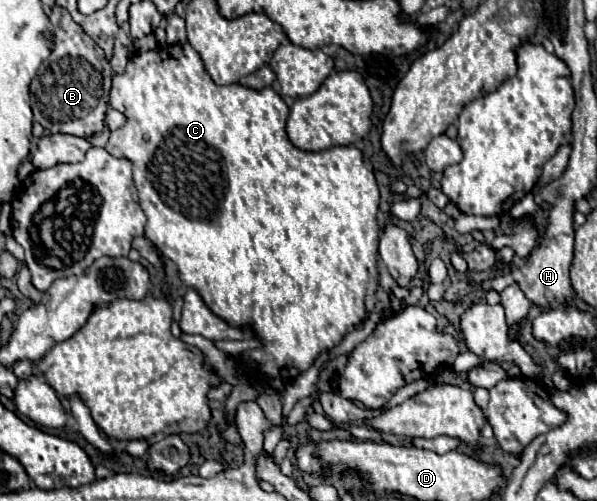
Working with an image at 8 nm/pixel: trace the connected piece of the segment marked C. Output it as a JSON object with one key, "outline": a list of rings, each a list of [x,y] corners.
{"outline":[[[171,45],[165,49],[151,49],[145,53],[135,53],[127,69],[123,73],[113,75],[111,85],[111,107],[127,115],[127,123],[111,133],[111,141],[107,141],[105,149],[115,155],[129,159],[133,165],[133,183],[139,193],[139,205],[147,215],[145,223],[145,237],[157,247],[163,257],[169,257],[177,269],[179,277],[187,287],[199,291],[205,305],[225,319],[229,325],[235,327],[251,327],[253,333],[263,341],[261,351],[245,351],[245,357],[251,357],[257,363],[259,375],[267,377],[281,377],[285,381],[295,379],[303,373],[319,351],[333,349],[341,343],[347,331],[361,325],[367,315],[373,311],[375,293],[377,293],[377,239],[379,239],[379,223],[377,223],[377,209],[379,209],[379,189],[375,177],[363,167],[363,155],[353,145],[345,147],[331,147],[325,151],[303,151],[295,147],[287,133],[287,117],[289,107],[281,99],[281,95],[273,87],[251,89],[241,83],[231,85],[217,85],[207,75],[199,53],[191,45]]]}

